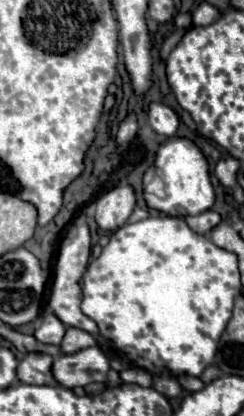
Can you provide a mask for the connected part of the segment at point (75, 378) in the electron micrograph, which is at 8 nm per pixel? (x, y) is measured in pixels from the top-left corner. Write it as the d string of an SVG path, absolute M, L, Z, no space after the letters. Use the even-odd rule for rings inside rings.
M100 346L78 350L76 354L60 354L52 364L52 376L66 388L86 386L90 382L106 382L110 370L108 358Z

